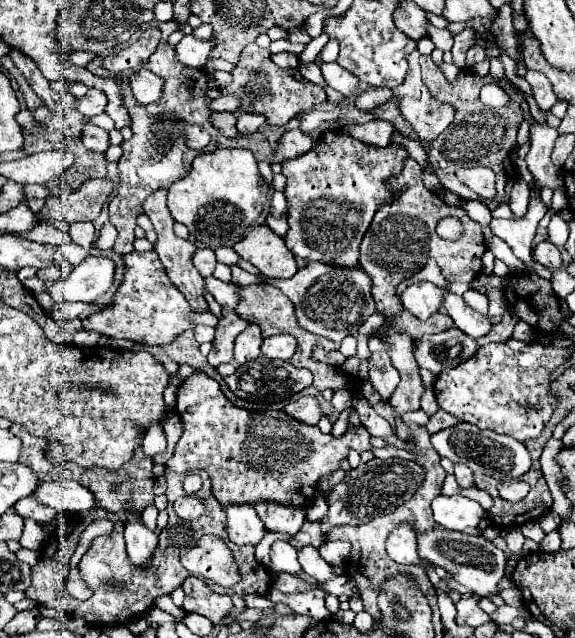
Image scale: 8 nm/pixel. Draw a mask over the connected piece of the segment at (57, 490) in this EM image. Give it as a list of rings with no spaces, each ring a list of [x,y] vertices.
[[[50,480],[36,488],[34,496],[58,512],[88,512],[96,508],[94,494],[74,480]]]

